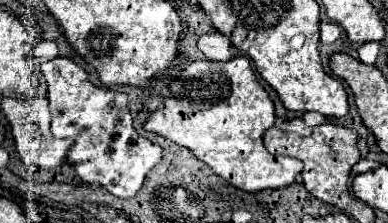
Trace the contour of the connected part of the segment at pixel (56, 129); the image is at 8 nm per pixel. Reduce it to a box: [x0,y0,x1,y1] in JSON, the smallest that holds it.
[41,58,163,198]

